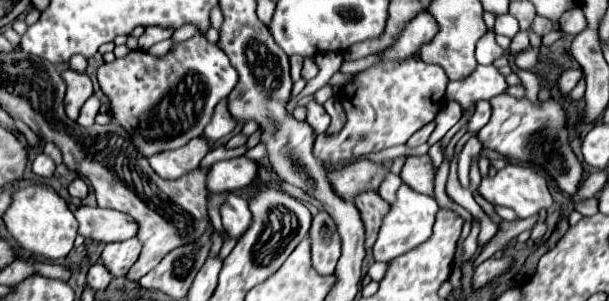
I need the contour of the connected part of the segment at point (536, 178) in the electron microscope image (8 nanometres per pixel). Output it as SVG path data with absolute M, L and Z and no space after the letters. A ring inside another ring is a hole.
M509 164L505 168L501 168L495 176L487 176L481 180L481 186L479 186L479 192L485 200L493 202L493 204L501 204L501 206L507 206L511 208L517 218L529 218L529 216L535 216L537 212L541 212L543 208L549 208L553 204L551 200L551 194L549 194L549 188L547 188L547 180L545 180L545 174L531 166L531 164Z

